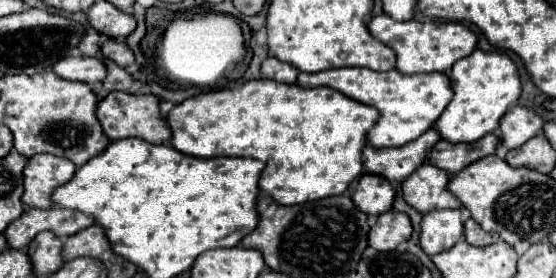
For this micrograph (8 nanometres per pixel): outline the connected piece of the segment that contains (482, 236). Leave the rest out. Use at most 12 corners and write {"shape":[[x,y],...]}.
{"shape":[[472,218],[464,222],[464,238],[472,246],[488,246],[498,240],[484,232]]}

